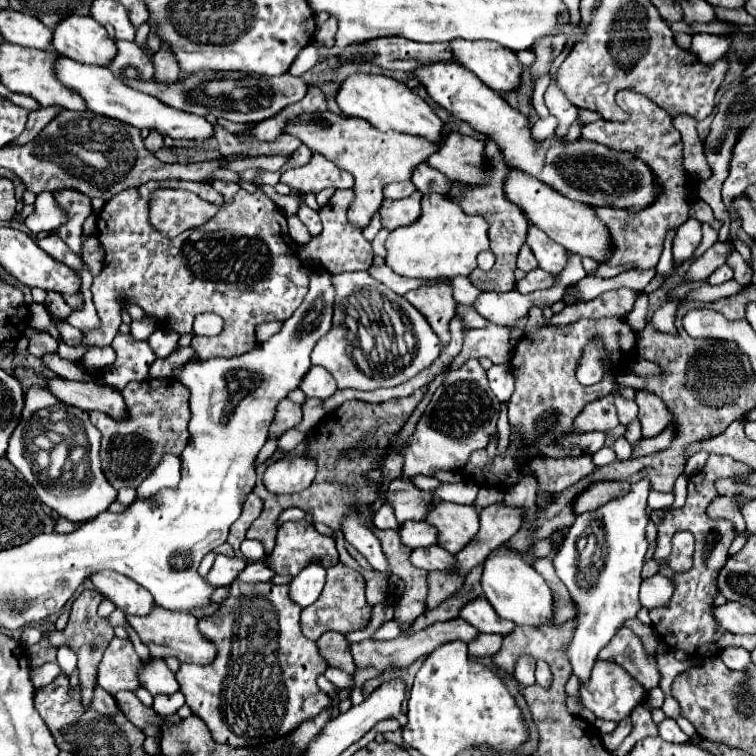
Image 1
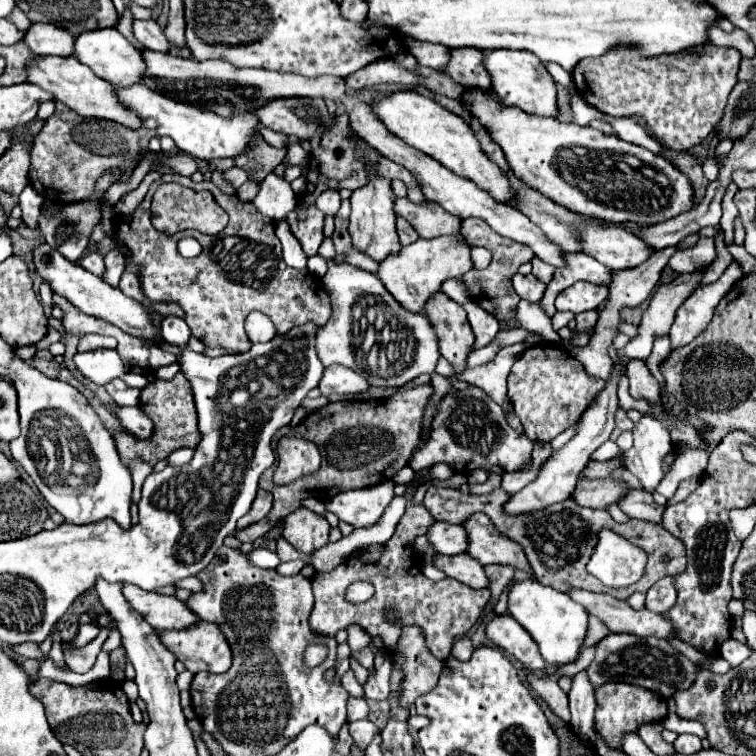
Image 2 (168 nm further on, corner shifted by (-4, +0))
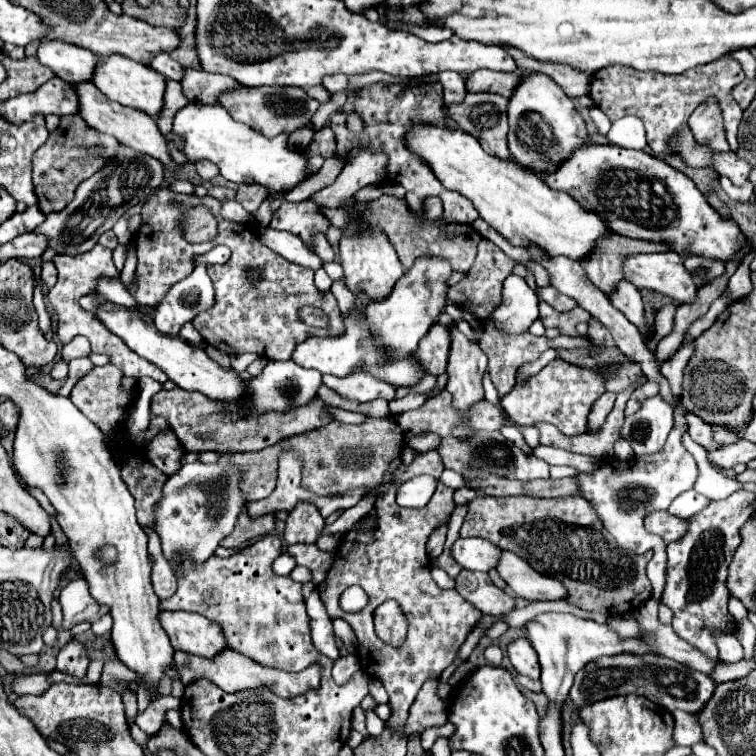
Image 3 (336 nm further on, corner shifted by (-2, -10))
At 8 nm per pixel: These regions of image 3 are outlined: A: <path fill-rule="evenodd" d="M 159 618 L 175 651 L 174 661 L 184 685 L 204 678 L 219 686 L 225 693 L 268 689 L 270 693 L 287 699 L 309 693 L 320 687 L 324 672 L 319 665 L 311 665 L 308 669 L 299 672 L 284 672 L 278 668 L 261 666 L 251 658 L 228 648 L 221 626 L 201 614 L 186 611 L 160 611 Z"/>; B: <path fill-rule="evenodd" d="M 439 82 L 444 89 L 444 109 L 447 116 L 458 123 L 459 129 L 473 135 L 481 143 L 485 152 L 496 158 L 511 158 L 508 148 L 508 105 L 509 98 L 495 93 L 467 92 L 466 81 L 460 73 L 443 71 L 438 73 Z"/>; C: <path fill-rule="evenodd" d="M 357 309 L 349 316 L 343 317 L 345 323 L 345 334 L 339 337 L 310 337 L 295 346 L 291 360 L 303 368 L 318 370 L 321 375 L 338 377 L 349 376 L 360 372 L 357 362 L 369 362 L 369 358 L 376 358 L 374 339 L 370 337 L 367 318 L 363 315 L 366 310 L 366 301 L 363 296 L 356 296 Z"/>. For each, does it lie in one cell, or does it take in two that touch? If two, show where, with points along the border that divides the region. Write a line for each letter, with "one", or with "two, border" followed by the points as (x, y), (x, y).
A: two, border (227, 646), (222, 652), (212, 657), (175, 652)
B: two, border (467, 92), (462, 101), (451, 105), (445, 110)
C: one

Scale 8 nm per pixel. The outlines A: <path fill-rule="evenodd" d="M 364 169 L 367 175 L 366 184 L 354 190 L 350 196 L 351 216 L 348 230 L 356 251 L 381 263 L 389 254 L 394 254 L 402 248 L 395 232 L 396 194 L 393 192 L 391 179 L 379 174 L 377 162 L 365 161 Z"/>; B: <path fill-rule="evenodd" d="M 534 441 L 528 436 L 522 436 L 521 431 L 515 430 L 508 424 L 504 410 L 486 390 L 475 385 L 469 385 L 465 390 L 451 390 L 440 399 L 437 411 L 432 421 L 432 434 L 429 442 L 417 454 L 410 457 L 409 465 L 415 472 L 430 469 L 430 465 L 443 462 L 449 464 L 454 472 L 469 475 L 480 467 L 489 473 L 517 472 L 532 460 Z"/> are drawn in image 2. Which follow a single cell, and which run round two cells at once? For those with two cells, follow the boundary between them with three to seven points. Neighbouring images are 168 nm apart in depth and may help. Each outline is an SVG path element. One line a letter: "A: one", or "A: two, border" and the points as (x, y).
A: one
B: one

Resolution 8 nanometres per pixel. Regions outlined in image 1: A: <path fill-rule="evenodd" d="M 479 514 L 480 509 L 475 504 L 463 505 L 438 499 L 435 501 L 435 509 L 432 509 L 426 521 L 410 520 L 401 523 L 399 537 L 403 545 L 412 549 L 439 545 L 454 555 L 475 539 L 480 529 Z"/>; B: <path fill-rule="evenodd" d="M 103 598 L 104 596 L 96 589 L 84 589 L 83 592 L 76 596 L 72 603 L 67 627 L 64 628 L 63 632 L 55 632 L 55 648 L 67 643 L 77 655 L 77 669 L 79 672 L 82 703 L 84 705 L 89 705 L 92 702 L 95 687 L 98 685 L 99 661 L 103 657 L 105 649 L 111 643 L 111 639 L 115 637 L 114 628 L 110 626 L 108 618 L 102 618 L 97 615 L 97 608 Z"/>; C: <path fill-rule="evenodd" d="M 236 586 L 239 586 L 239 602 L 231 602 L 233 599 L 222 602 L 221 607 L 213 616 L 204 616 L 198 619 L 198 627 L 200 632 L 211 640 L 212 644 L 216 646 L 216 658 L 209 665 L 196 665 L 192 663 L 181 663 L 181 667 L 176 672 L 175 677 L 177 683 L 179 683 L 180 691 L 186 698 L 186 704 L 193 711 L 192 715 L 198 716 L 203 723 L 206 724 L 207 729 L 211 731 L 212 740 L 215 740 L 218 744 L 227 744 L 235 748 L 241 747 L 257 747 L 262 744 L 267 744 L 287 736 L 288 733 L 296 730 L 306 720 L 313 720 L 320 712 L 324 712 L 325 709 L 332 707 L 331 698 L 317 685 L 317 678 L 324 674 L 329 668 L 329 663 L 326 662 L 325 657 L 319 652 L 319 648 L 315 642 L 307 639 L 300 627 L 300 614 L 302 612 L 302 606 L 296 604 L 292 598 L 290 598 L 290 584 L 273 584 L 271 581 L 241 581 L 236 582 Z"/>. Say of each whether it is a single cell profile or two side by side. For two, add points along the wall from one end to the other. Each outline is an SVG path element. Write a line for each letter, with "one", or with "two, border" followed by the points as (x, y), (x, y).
A: two, border (425, 521), (435, 528), (438, 544)
B: one
C: one

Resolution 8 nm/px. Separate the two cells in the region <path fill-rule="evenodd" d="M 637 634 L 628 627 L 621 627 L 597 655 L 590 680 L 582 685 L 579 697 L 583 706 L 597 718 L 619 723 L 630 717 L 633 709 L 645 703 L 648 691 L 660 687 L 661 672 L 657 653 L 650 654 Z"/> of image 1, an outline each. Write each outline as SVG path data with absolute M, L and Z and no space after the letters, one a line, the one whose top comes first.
M621 627L597 655L597 660L610 661L621 666L645 691L660 687L661 672L657 653L650 654L637 634Z
M604 660L595 661L590 680L579 690L580 700L587 710L601 720L614 720L617 723L630 717L633 709L645 703L647 694L648 691L645 691L645 688L627 674L627 671L623 670L621 666Z

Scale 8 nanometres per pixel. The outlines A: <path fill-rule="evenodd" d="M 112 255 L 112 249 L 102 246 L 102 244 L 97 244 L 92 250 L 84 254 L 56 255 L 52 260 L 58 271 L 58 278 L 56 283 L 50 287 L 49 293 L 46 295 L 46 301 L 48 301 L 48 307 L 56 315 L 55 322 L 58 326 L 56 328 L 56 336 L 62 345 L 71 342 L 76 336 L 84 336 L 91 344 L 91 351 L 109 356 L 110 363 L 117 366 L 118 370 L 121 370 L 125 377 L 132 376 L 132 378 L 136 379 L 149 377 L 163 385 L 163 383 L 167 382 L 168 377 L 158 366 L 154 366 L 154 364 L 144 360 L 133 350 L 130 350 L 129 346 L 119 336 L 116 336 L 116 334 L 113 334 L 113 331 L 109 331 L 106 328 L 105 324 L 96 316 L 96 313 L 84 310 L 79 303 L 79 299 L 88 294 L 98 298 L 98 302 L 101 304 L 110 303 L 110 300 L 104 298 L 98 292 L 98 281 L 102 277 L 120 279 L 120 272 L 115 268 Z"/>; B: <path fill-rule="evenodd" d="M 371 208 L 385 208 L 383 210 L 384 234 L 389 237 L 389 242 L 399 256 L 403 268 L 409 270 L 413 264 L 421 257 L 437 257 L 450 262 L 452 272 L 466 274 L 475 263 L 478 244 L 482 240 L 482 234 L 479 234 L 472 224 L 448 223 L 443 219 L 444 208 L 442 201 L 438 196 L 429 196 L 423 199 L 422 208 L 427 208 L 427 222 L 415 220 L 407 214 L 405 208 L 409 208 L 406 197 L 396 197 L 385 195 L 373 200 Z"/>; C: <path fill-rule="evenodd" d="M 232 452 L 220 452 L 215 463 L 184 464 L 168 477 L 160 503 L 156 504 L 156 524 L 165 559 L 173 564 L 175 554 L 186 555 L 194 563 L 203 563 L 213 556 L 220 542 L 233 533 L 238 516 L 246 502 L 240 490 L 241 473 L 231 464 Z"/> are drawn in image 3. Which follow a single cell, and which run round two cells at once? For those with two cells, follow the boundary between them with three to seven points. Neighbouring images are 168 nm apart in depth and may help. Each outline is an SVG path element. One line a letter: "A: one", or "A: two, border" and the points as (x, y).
A: one
B: one
C: one

